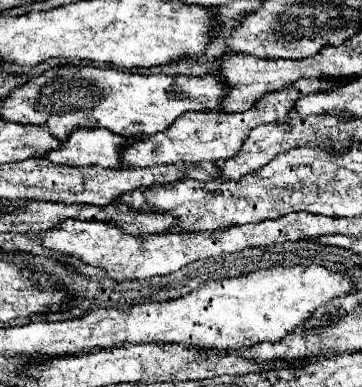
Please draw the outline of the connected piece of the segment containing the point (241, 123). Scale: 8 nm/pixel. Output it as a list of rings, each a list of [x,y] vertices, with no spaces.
[[[297,80],[295,86],[287,88],[287,90],[279,90],[279,92],[271,92],[267,94],[263,100],[259,100],[253,108],[245,110],[245,112],[217,112],[217,110],[211,110],[211,112],[185,112],[183,116],[179,116],[169,130],[165,132],[159,132],[155,136],[149,136],[145,140],[137,140],[135,144],[131,144],[129,148],[123,150],[123,164],[129,164],[131,168],[147,168],[147,166],[155,166],[155,164],[177,164],[177,162],[225,162],[227,158],[233,158],[237,156],[237,152],[241,150],[243,142],[245,142],[245,136],[259,124],[269,124],[269,122],[285,122],[289,118],[293,118],[293,104],[301,98],[301,96],[307,96],[309,92],[325,92],[325,88],[333,88],[333,84],[339,84],[337,80]]]

